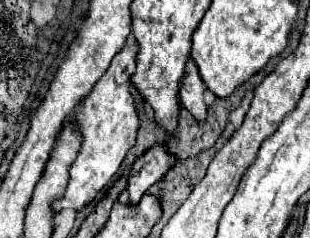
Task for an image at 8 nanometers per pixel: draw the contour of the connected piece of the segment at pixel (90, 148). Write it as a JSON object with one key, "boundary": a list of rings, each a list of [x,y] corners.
{"boundary":[[[130,38],[130,42],[114,56],[106,74],[94,84],[92,92],[80,102],[78,110],[74,112],[78,130],[84,136],[82,148],[70,168],[70,182],[66,194],[60,202],[54,202],[56,212],[64,208],[80,210],[82,206],[90,204],[94,196],[110,182],[110,178],[118,172],[126,152],[136,142],[136,132],[140,128],[140,116],[134,100],[136,86],[132,84],[132,72],[136,70],[136,56],[138,56],[138,42]]]}

